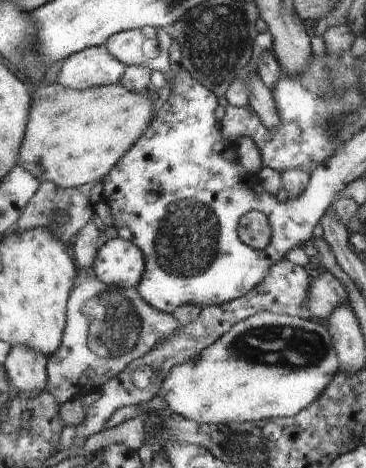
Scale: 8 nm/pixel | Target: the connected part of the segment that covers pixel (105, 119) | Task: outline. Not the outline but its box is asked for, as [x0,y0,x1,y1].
[20,82,155,188]

